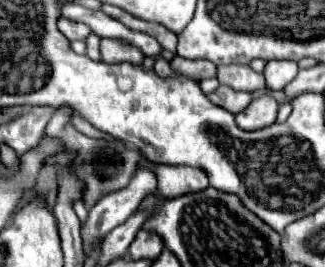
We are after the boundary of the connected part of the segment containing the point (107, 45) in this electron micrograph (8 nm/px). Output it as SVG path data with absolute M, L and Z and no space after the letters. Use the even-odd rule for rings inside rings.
M101 40L101 62L105 64L119 64L129 62L133 66L139 66L143 62L141 52L137 48L129 48L129 44L121 44L121 40Z

